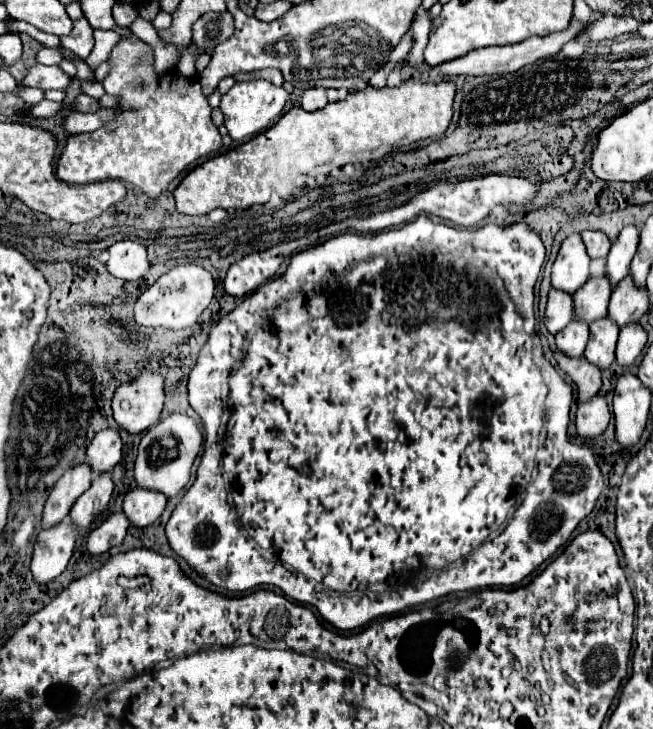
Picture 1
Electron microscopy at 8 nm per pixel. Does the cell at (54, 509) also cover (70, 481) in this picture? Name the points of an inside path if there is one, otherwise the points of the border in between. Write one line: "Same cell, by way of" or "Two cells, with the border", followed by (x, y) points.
Same cell, by way of (64, 498)

